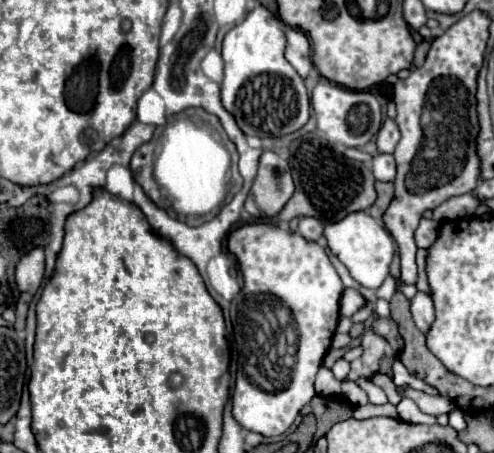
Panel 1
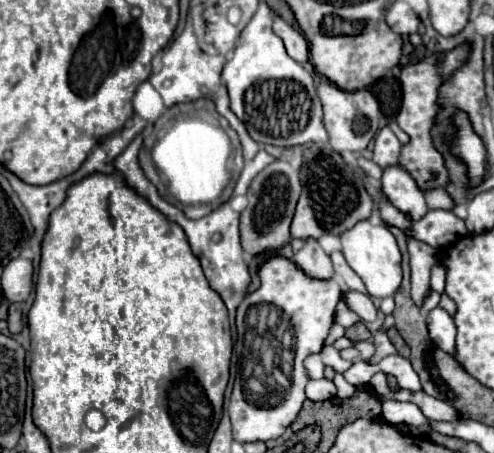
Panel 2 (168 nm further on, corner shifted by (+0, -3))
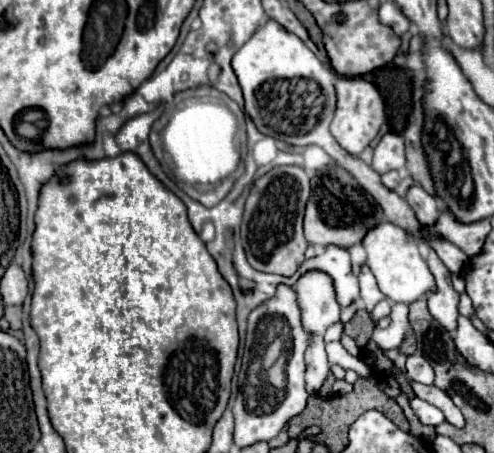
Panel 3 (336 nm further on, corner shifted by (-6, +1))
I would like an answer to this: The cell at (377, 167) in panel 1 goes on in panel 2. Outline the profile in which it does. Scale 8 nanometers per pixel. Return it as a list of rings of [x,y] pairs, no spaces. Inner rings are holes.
[[[390,166],[384,170],[382,190],[398,210],[410,214],[414,220],[422,218],[428,212],[424,192],[416,186],[414,178],[400,166]]]

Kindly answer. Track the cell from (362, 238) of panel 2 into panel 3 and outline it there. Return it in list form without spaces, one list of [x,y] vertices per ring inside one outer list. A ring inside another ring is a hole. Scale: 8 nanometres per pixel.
[[[380,222],[366,232],[360,244],[364,246],[368,254],[366,266],[372,270],[378,282],[378,288],[392,302],[410,304],[418,298],[424,298],[428,290],[434,290],[434,278],[426,266],[426,260],[420,256],[416,240],[412,238],[412,234],[408,234],[400,226],[394,226],[392,222]]]

